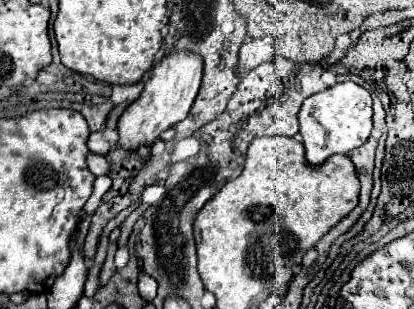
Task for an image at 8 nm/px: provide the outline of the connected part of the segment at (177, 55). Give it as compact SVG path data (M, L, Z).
M173 52L171 56L165 56L161 64L153 70L153 76L145 84L141 96L133 104L129 104L127 110L121 114L117 122L119 132L117 146L123 150L137 150L141 146L151 146L167 128L181 122L191 110L191 104L201 88L201 78L203 78L201 56L193 52Z

